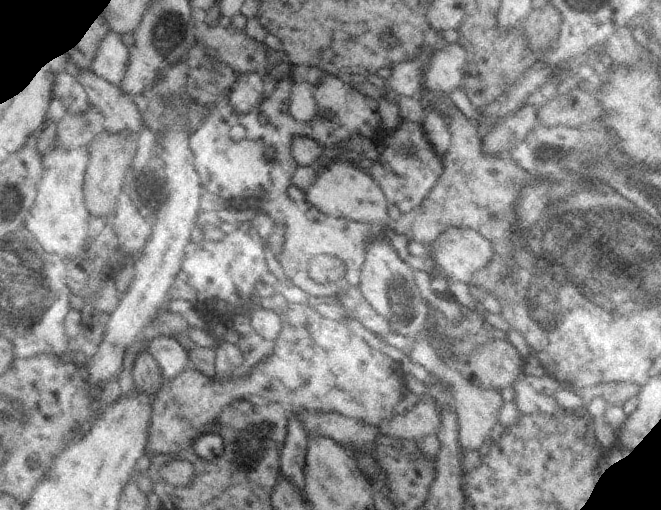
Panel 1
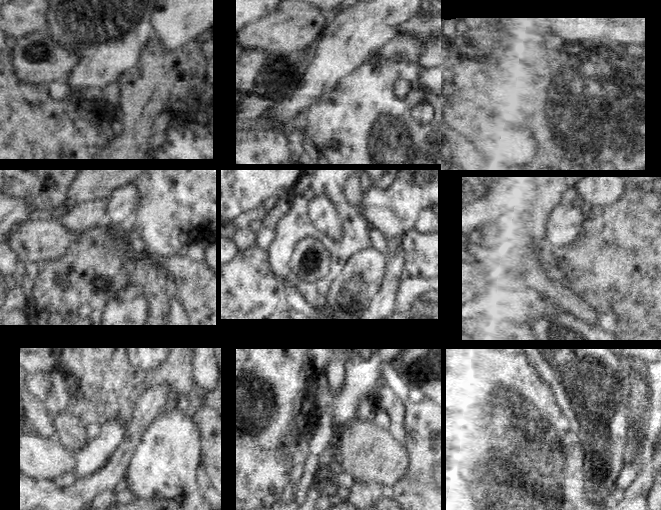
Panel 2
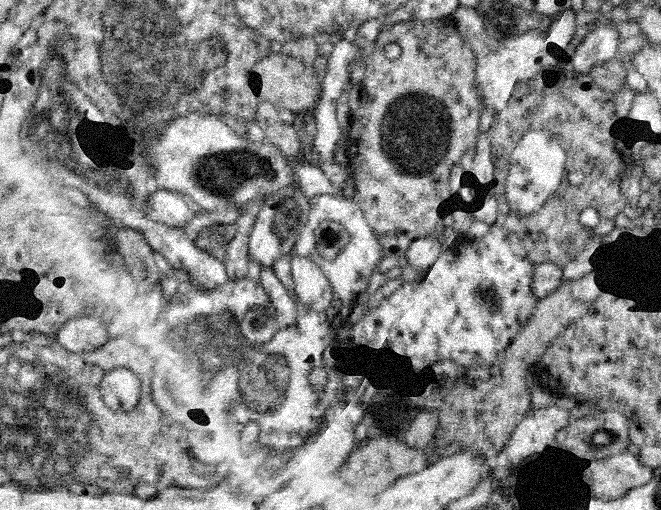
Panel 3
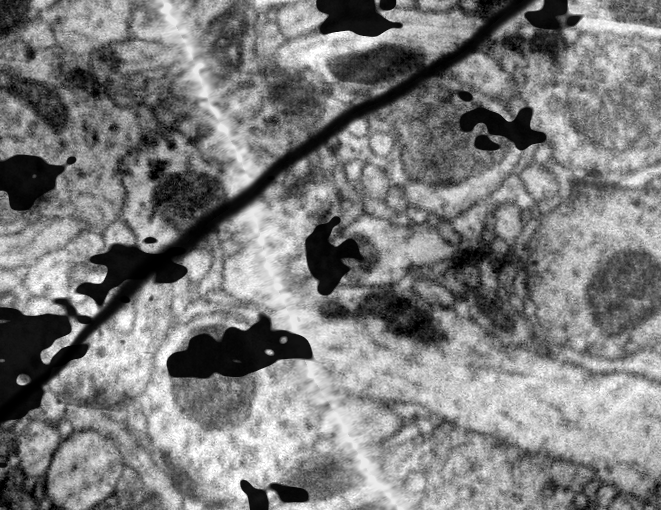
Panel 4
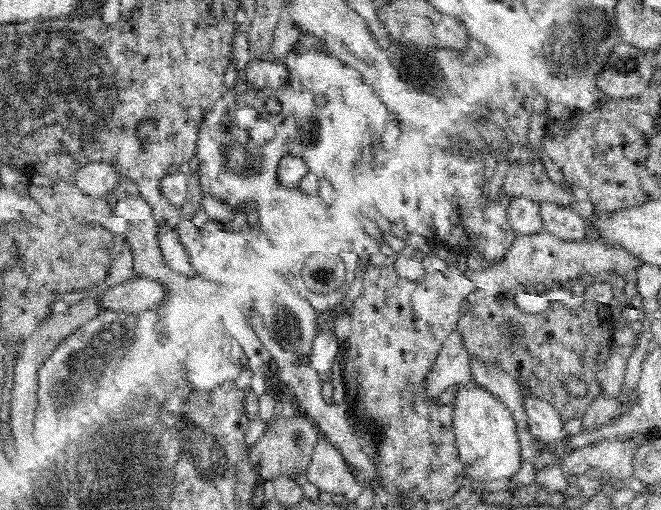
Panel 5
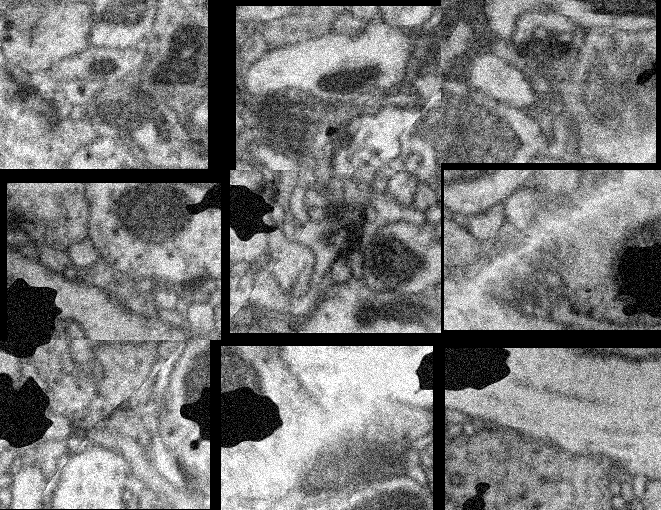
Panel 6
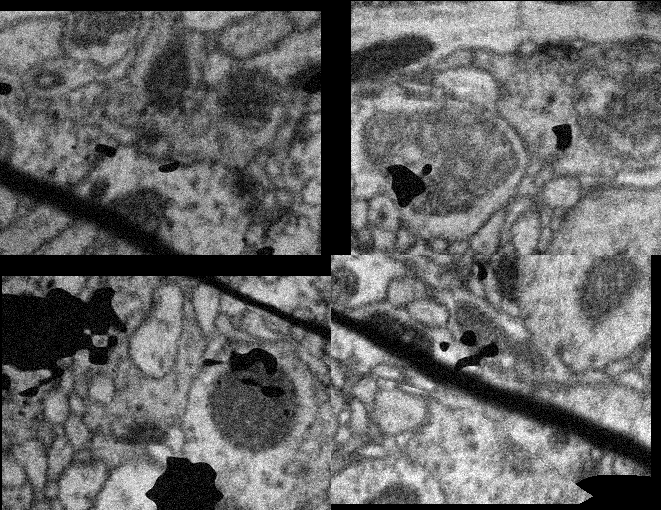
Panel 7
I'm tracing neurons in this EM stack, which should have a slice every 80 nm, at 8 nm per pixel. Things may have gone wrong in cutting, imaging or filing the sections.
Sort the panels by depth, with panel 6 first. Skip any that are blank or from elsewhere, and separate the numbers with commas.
6, 4, 7, 3, 2, 5, 1

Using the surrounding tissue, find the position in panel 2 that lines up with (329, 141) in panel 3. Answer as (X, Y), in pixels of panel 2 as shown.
(334, 394)

